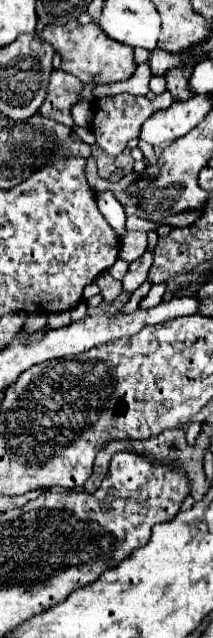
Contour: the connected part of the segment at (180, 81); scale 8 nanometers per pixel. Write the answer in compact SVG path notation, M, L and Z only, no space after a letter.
M170 68L164 74L166 90L172 94L174 100L188 100L190 98L190 68Z

